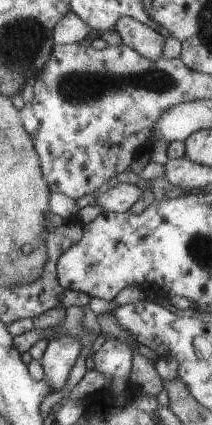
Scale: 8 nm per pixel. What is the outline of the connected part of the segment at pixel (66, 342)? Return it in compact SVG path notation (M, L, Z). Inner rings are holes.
M75 336L57 337L50 340L40 363L44 368L44 378L52 384L52 392L62 389L84 344Z

